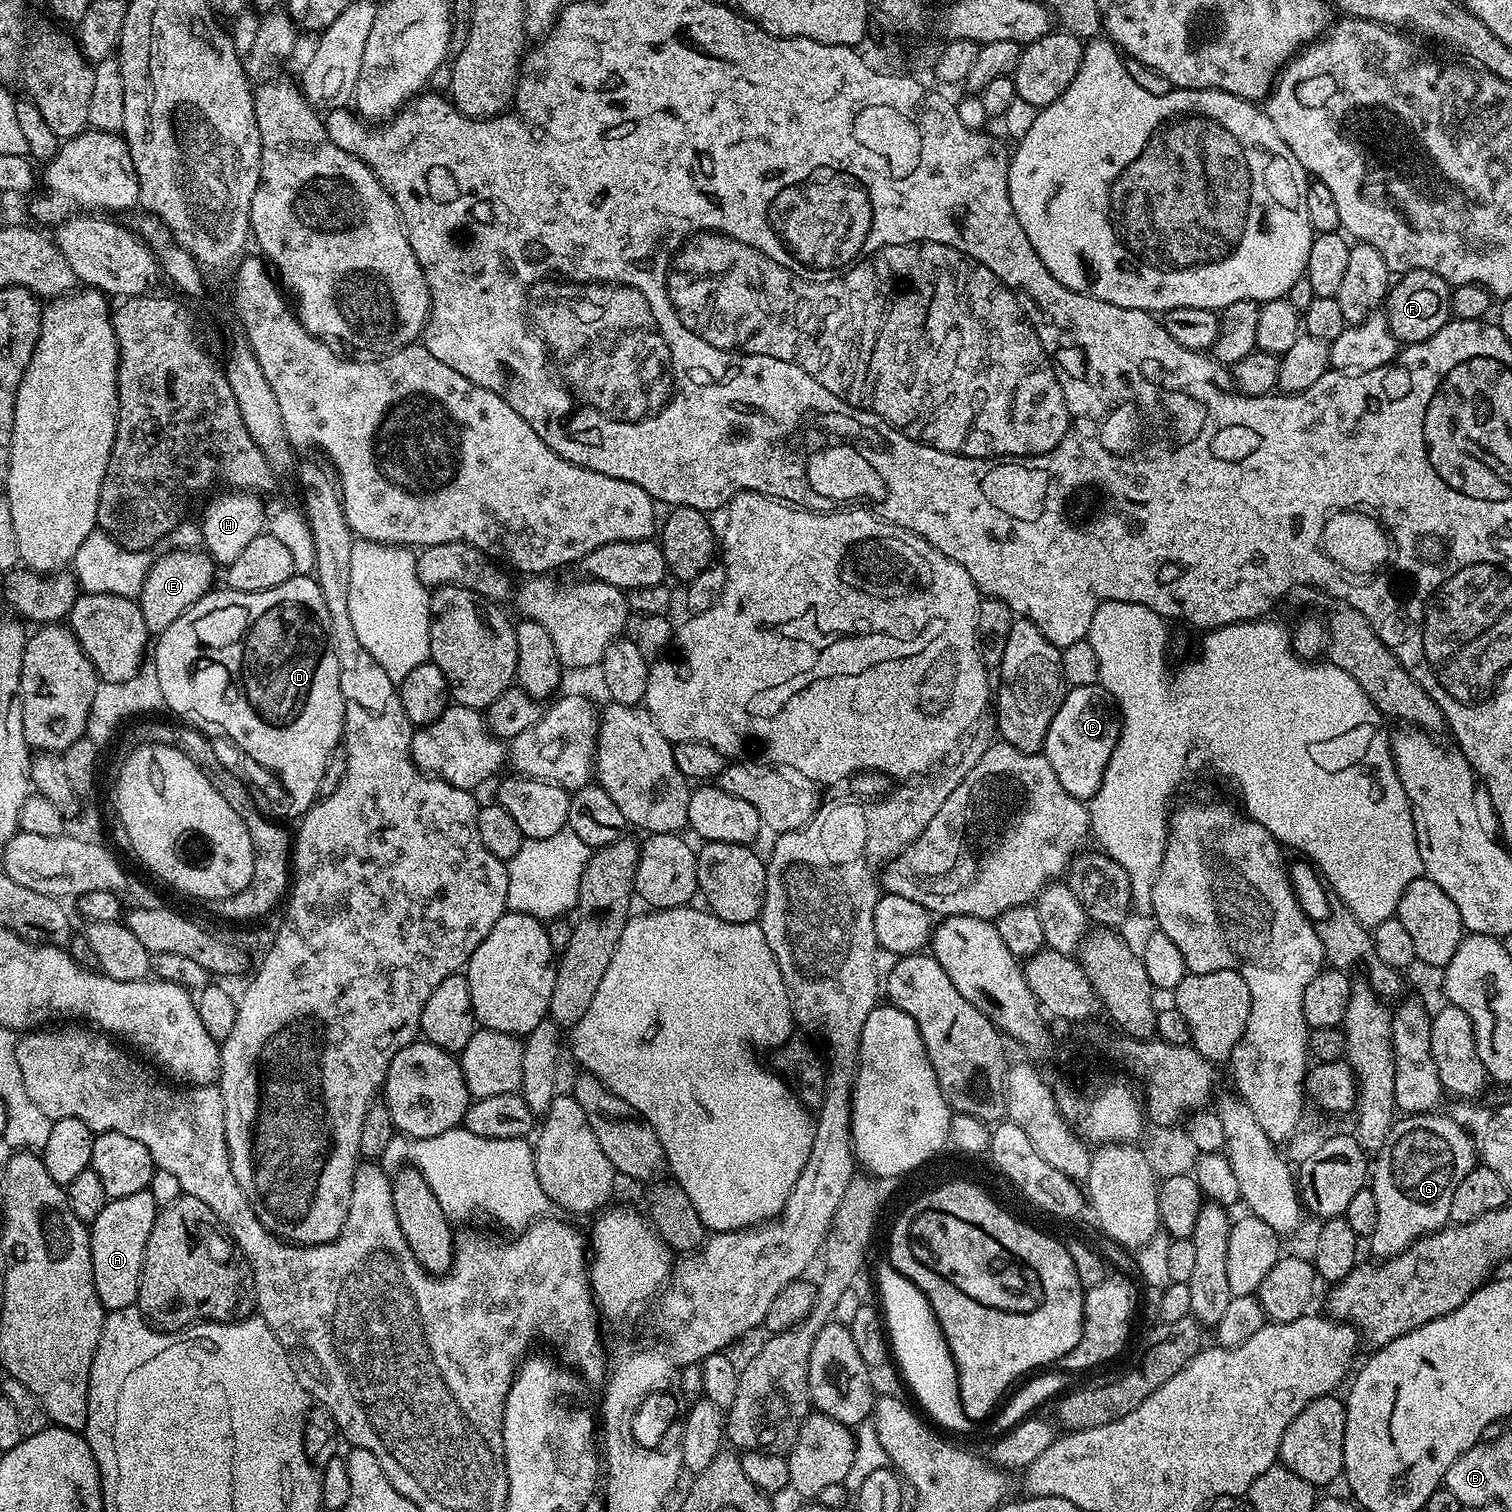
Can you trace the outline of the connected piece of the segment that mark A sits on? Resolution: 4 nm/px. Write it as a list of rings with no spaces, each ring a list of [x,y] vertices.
[[[145,1190],[138,1194],[126,1194],[126,1198],[109,1200],[102,1214],[92,1220],[90,1258],[94,1270],[94,1290],[105,1313],[136,1304],[146,1254],[146,1238],[150,1238],[150,1230],[154,1230],[157,1211],[154,1194]]]

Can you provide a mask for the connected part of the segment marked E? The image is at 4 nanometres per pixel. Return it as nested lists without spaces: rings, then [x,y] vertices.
[[[174,550],[152,563],[150,571],[143,580],[138,603],[143,610],[143,618],[150,628],[156,624],[161,629],[181,616],[190,606],[213,587],[215,561],[205,551]]]

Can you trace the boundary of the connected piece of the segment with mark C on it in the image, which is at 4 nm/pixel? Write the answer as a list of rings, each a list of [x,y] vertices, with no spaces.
[[[1099,683],[1069,687],[1062,706],[1058,706],[1058,714],[1054,714],[1054,722],[1050,722],[1050,730],[1046,730],[1042,755],[1050,762],[1054,774],[1058,774],[1062,788],[1074,798],[1088,802],[1102,782],[1119,737],[1120,714],[1106,689]]]

